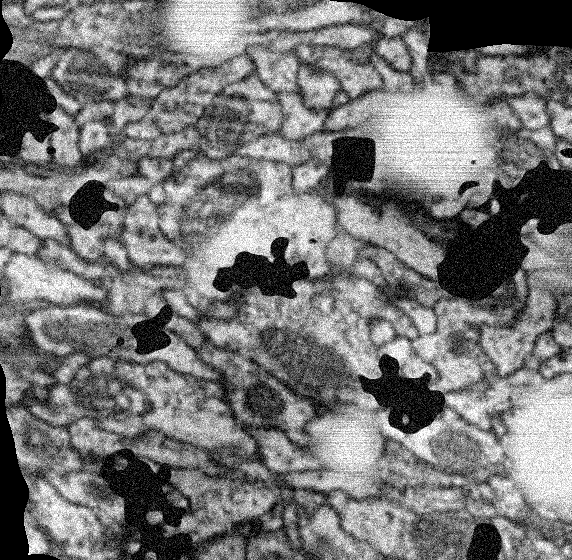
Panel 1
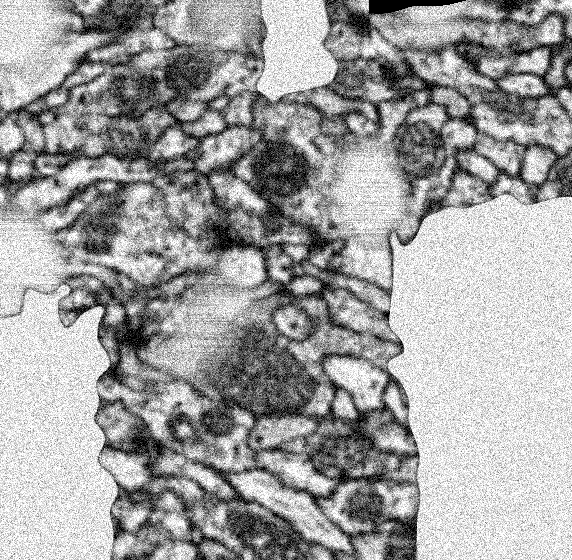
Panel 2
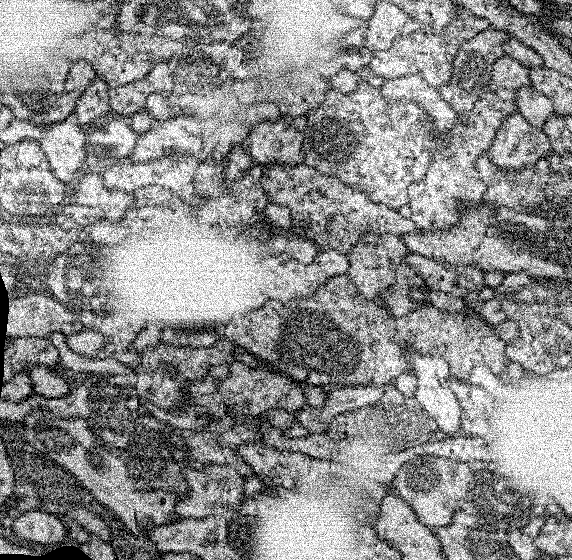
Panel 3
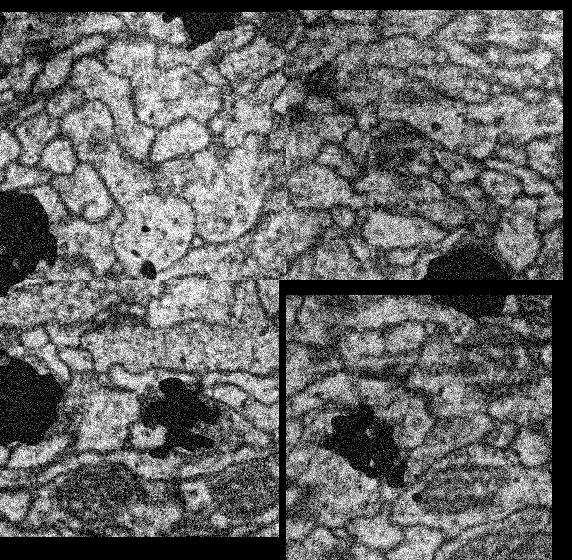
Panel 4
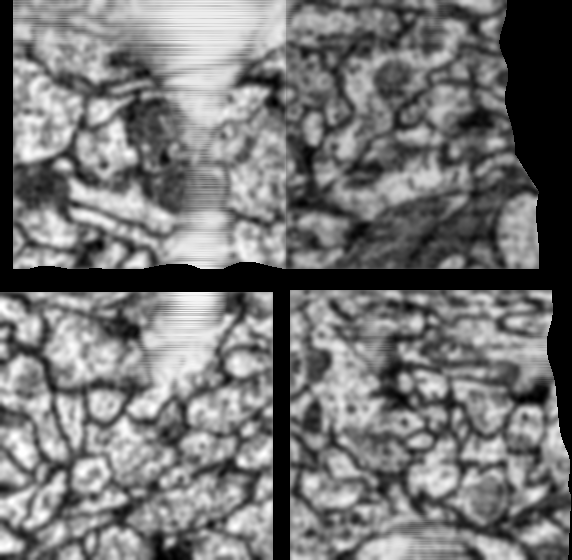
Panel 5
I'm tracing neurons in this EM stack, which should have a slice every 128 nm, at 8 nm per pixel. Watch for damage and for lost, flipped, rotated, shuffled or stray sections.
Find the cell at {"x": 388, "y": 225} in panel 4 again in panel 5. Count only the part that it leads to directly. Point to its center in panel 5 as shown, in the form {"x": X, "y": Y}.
{"x": 318, "y": 489}

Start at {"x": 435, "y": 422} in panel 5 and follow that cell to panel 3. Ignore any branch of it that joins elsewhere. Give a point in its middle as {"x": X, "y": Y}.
{"x": 93, "y": 106}

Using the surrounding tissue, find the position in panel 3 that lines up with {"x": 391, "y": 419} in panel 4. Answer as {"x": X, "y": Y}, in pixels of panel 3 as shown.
{"x": 189, "y": 387}

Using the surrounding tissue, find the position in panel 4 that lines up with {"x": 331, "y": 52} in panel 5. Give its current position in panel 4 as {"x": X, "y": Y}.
{"x": 388, "y": 386}

